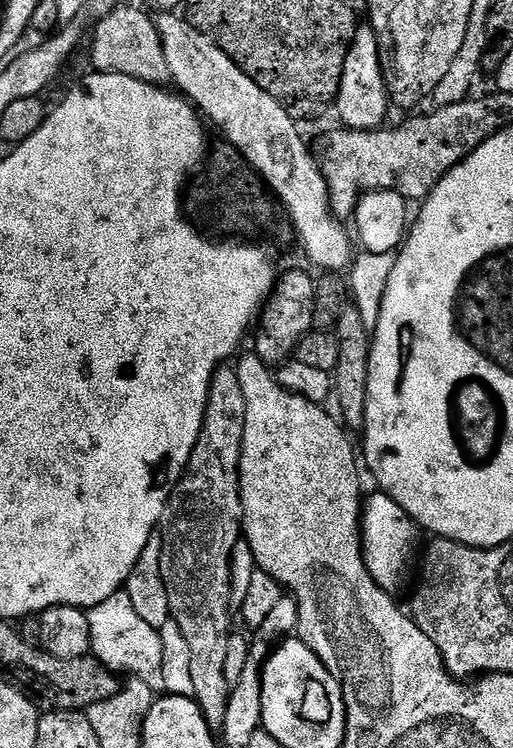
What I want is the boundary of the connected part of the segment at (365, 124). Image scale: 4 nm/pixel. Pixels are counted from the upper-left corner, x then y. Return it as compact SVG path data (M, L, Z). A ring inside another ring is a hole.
M361 26L354 34L354 42L349 44L346 54L346 66L342 70L342 82L338 90L338 98L334 109L335 115L340 115L340 120L345 129L353 132L375 132L377 128L385 123L390 109L390 97L388 87L384 81L384 71L380 65L380 47L376 31L371 26Z

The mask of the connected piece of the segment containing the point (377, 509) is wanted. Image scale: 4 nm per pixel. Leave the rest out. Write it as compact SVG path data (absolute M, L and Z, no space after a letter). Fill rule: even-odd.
M383 494L367 497L362 508L362 547L364 561L382 591L396 594L404 584L408 571L412 568L412 559L416 556L416 532L418 525L409 518L406 510L394 502L394 498Z

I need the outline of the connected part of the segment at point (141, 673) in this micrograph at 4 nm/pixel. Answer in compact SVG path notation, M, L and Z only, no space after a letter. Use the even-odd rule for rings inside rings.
M116 593L98 603L88 612L90 634L92 635L91 653L112 671L131 674L142 679L154 694L164 692L162 674L162 638L159 629L150 626L135 613L127 594Z

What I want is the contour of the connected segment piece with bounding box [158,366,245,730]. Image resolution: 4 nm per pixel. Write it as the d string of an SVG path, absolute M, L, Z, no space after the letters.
M221 366L214 374L210 382L210 394L206 402L206 414L204 415L204 425L198 434L198 442L190 454L188 469L184 476L176 483L172 489L172 497L168 499L168 505L164 511L164 519L160 521L158 534L162 538L162 582L166 582L166 598L170 598L171 623L182 630L182 638L186 638L186 646L190 646L190 682L194 682L194 699L202 710L206 718L208 727L213 730L223 729L224 719L226 718L226 706L228 705L228 693L230 685L226 682L226 650L228 649L228 615L234 611L232 602L232 551L236 543L242 539L242 498L240 497L240 455L242 454L242 438L244 437L245 422L245 400L242 394L242 382L238 378L235 367Z

